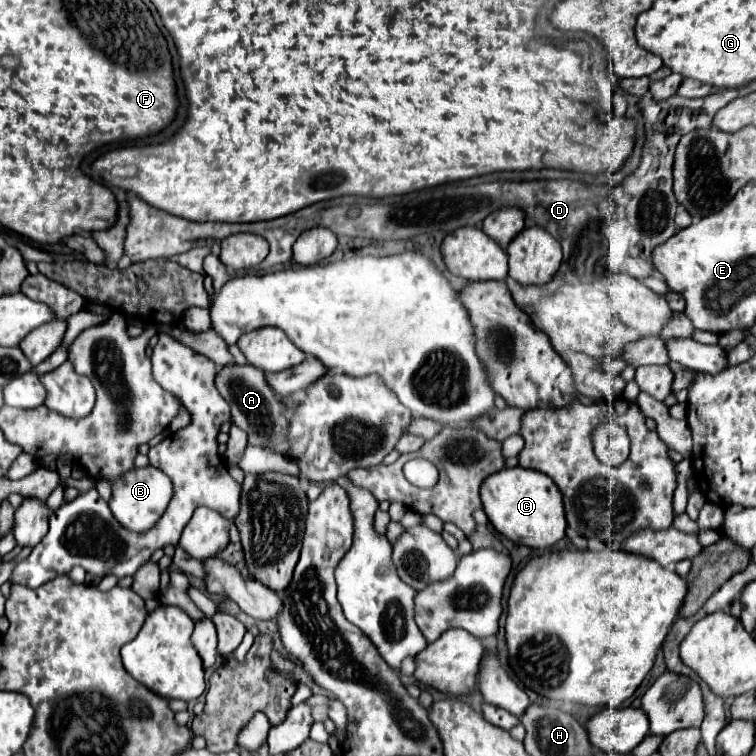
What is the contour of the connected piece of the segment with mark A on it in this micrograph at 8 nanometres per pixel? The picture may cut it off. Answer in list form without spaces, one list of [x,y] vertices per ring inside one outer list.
[[[224,365],[216,373],[216,389],[230,405],[232,423],[248,433],[248,443],[258,445],[264,449],[270,449],[278,455],[288,455],[290,443],[288,443],[288,419],[284,415],[286,405],[282,403],[282,397],[272,391],[272,387],[266,383],[264,371],[252,367],[252,365]]]

